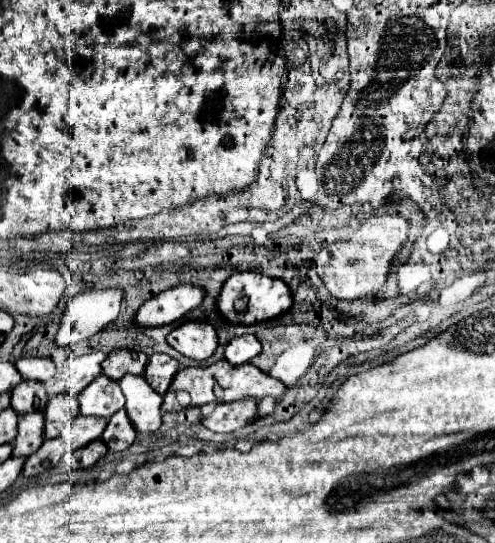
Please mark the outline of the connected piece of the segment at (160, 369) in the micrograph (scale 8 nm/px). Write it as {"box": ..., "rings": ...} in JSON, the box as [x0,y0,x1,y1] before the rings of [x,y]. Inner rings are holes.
{"box":[145,353,179,395],"rings":[[[155,353],[147,361],[145,379],[159,395],[165,395],[165,391],[169,389],[171,379],[175,377],[177,369],[179,369],[179,363],[175,359],[171,359],[165,353]]]}

